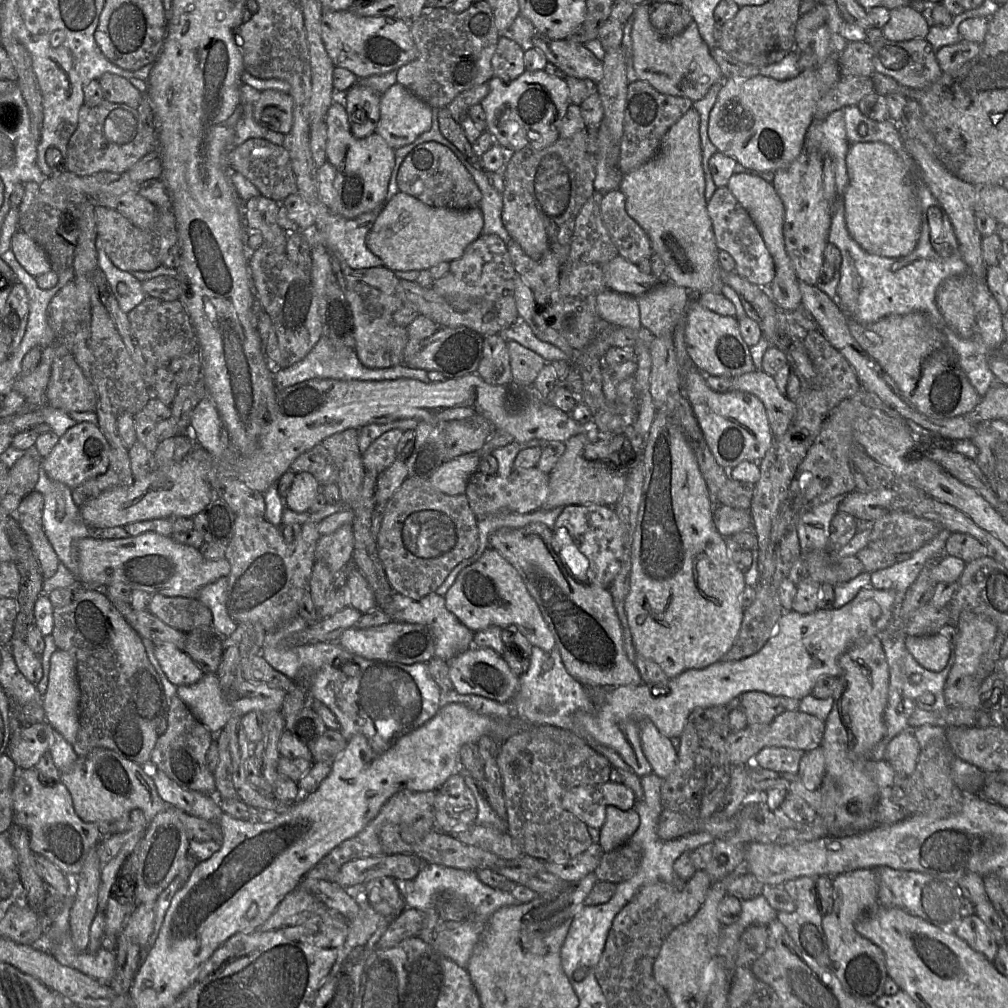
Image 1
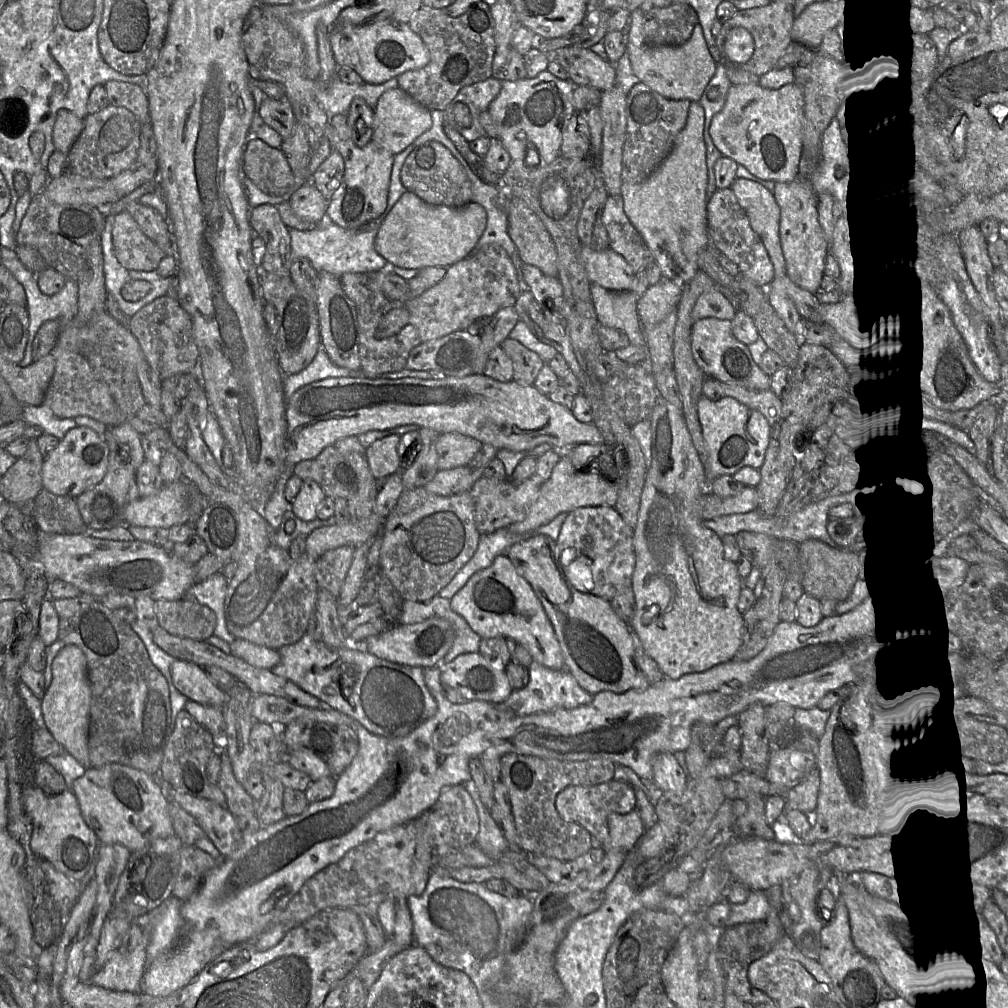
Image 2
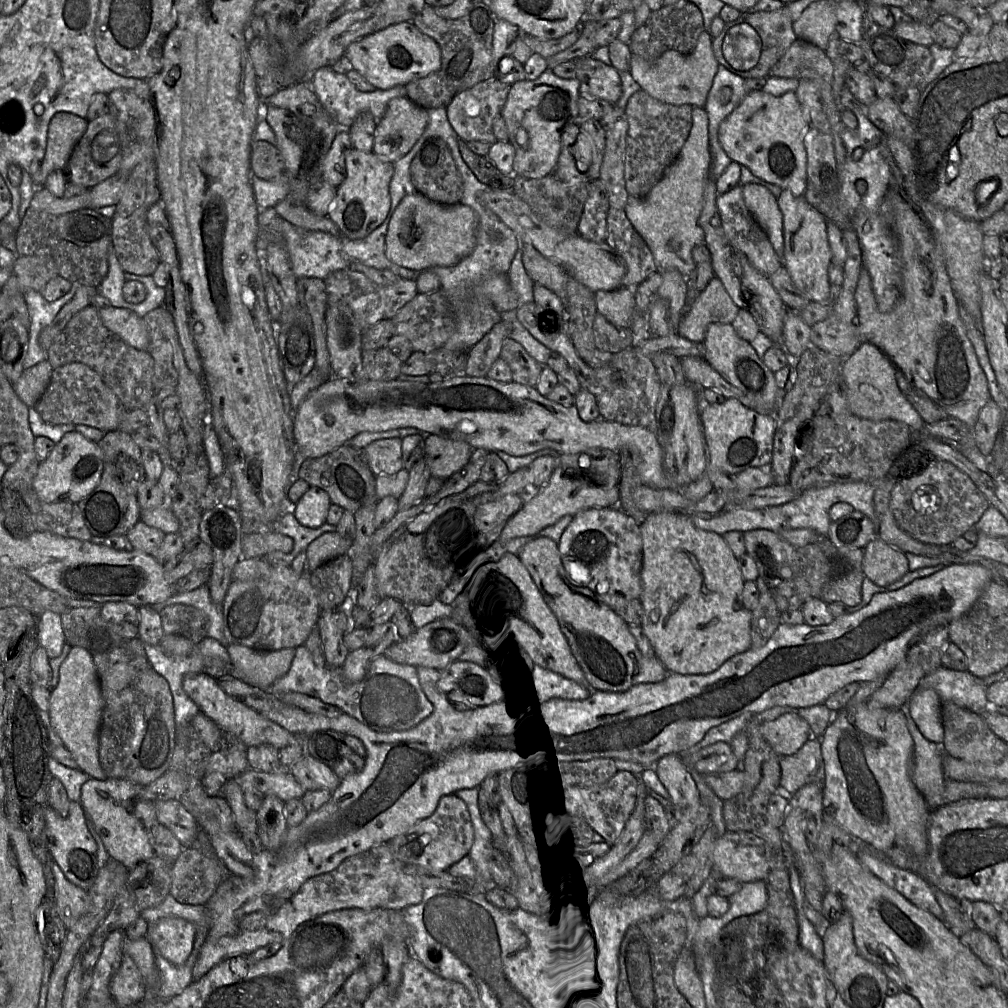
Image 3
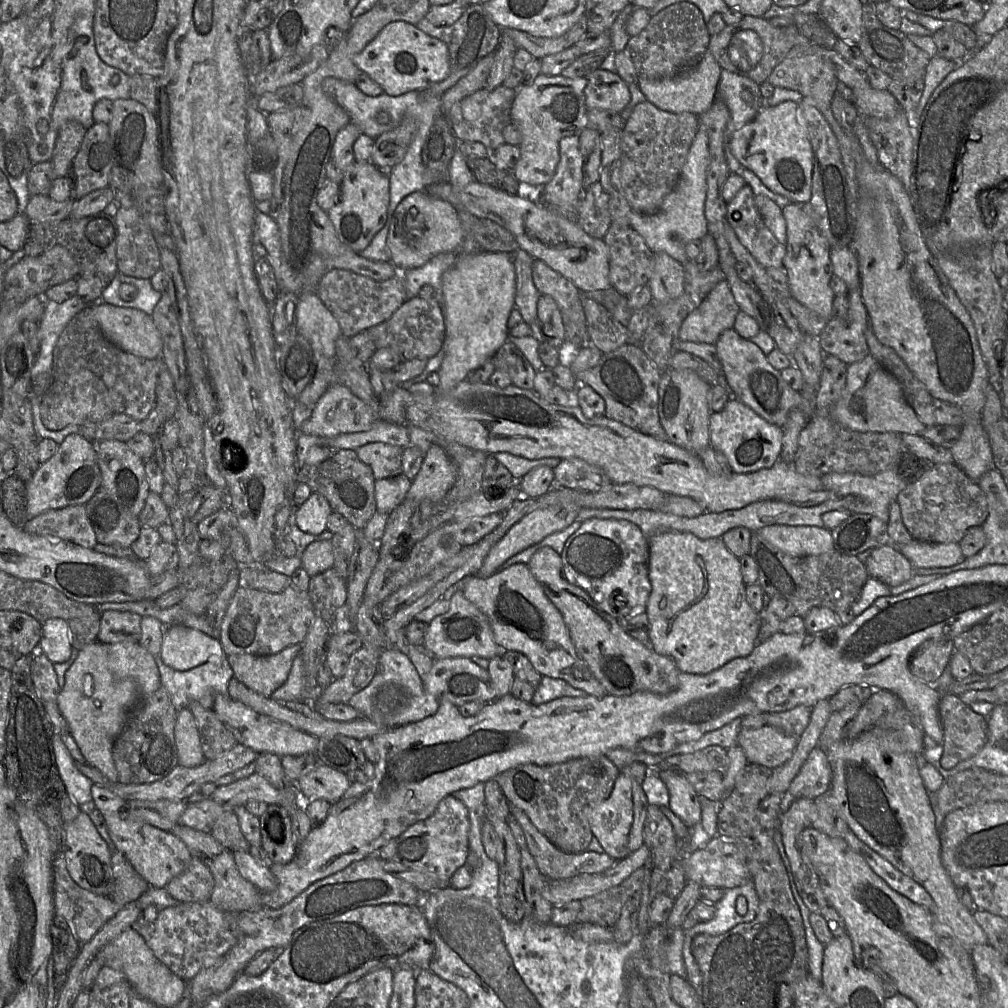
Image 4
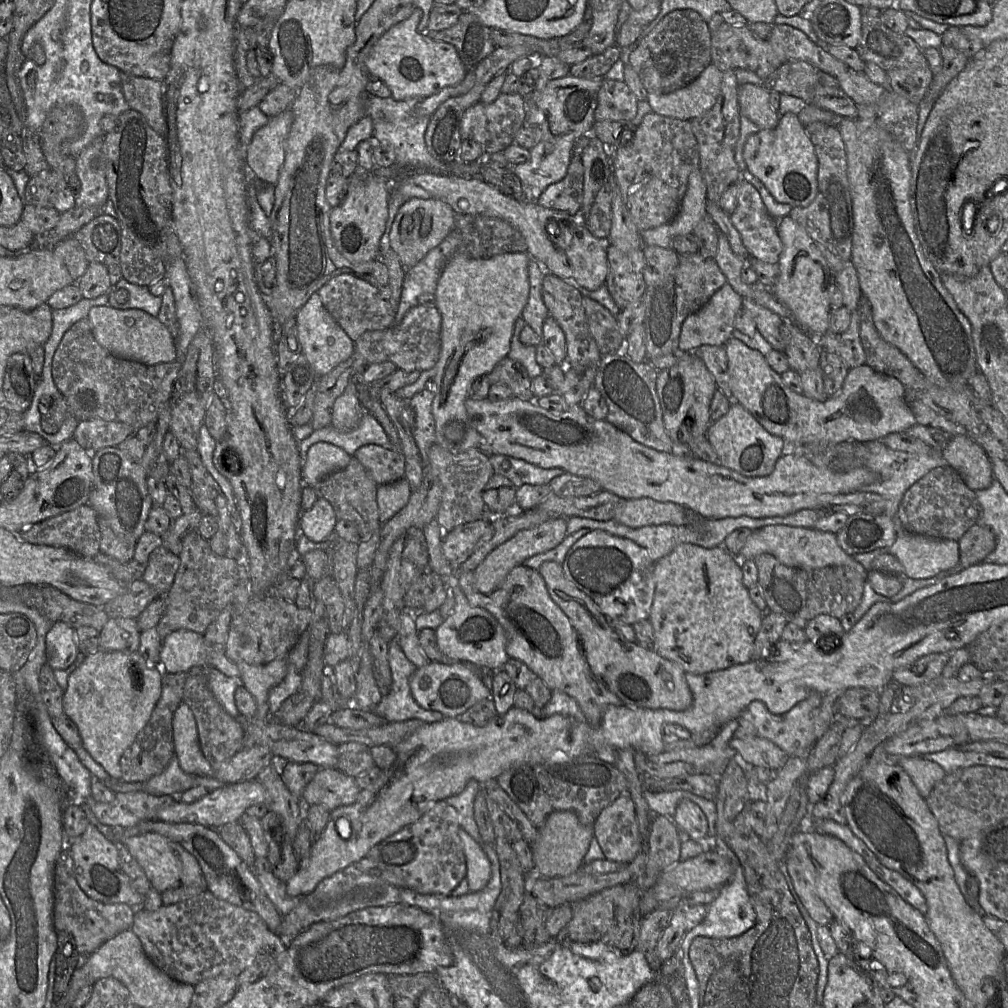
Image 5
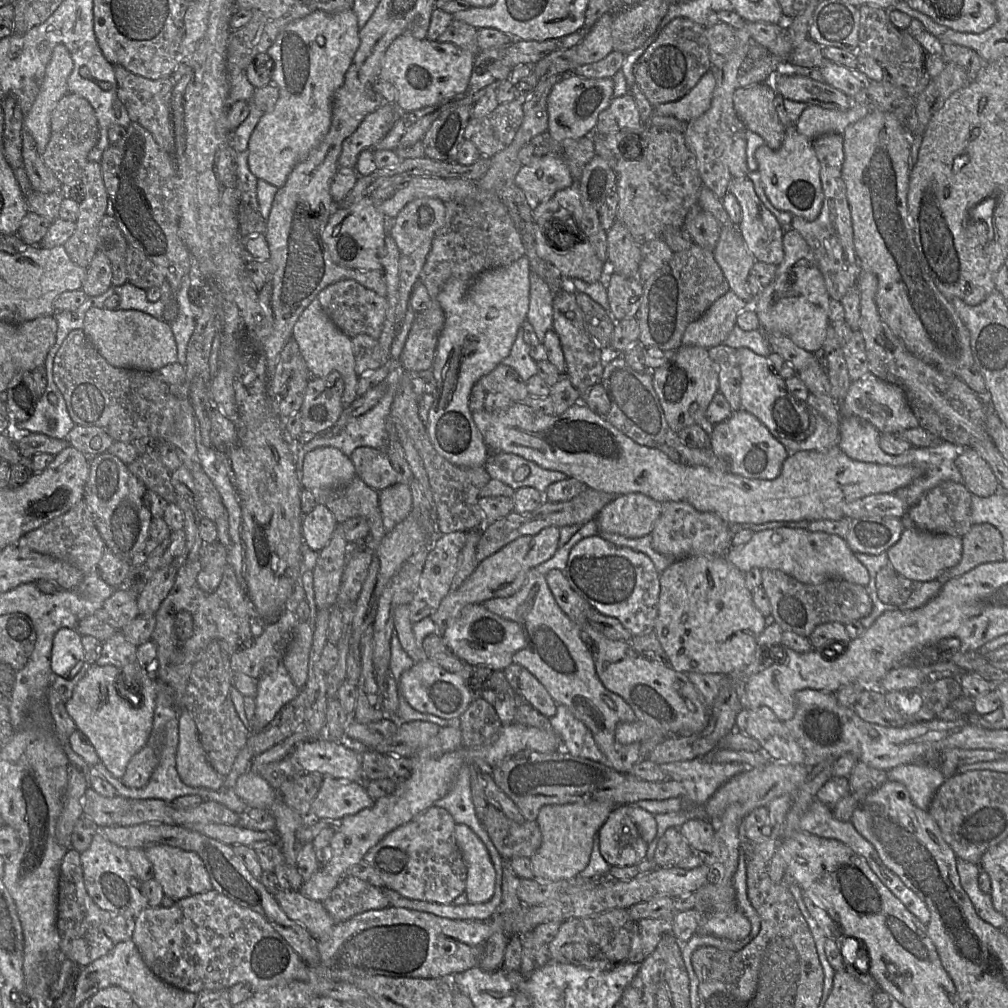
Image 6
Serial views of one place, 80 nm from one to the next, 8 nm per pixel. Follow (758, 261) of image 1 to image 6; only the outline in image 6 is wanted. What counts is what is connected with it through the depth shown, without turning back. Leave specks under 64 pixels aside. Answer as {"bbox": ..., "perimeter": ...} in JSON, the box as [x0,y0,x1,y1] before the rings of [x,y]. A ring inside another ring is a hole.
{"bbox":[728,177,784,266],"perimeter":[[[748,177],[732,179],[728,185],[728,192],[737,198],[741,207],[741,220],[736,226],[741,232],[748,250],[752,253],[755,260],[778,266],[784,257],[784,227],[781,226],[775,216],[763,204],[755,191],[753,182]]]}

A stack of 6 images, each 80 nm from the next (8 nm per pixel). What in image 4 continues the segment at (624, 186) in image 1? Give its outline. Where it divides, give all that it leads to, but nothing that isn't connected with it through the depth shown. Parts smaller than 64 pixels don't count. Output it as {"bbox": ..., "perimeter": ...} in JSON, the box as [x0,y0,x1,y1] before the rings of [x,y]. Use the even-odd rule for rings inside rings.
{"bbox":[630,124,710,265],"perimeter":[[[699,124],[676,187],[664,198],[655,214],[642,214],[632,210],[630,225],[645,240],[654,252],[665,252],[682,265],[689,261],[686,245],[692,240],[701,240],[707,233],[705,201],[707,191],[707,168],[710,162],[706,128]]]}

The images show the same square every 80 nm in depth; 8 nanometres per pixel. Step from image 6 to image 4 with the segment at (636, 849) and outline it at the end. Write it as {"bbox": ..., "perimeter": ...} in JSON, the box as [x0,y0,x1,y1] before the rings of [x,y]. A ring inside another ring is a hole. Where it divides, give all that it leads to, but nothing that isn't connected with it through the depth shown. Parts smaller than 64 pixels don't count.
{"bbox":[588,771,633,860],"perimeter":[[[620,771],[610,796],[594,806],[588,815],[593,835],[604,852],[615,860],[630,854],[628,841],[633,814],[631,778]]]}

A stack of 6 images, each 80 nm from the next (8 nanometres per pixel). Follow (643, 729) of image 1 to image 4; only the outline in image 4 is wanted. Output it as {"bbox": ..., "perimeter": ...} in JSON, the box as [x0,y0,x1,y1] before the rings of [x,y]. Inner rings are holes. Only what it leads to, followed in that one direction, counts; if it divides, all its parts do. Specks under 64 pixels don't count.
{"bbox":[659,770,702,828],"perimeter":[[[673,770],[659,772],[661,780],[669,790],[670,809],[687,827],[693,828],[701,821],[702,809],[699,794],[685,775]]]}

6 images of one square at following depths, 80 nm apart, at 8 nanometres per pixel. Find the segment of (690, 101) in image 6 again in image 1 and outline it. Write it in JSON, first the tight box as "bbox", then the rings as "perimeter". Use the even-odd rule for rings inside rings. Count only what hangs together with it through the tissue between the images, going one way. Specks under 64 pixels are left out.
{"bbox":[631,5,723,102],"perimeter":[[[637,5],[631,31],[633,66],[639,80],[648,82],[663,94],[682,96],[693,102],[701,100],[710,87],[723,78],[722,71],[702,39],[693,21],[683,33],[674,37],[660,35],[652,26],[649,5]]]}

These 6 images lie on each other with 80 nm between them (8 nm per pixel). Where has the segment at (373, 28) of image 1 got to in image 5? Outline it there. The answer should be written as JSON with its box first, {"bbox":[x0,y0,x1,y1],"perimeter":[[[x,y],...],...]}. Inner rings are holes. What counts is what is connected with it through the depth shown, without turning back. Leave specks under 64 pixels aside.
{"bbox":[365,8,468,100],"perimeter":[[[416,8],[408,19],[390,27],[373,45],[365,61],[369,72],[386,83],[395,100],[424,99],[444,87],[459,84],[468,72],[454,45],[418,32],[422,14]]]}

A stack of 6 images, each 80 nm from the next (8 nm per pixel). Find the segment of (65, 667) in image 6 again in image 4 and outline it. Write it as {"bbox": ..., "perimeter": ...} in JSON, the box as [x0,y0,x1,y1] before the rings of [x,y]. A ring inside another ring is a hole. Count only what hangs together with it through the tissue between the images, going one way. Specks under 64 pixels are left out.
{"bbox":[39,618,73,664],"perimeter":[[[61,618],[45,621],[41,625],[39,647],[52,664],[67,661],[73,649],[67,621]]]}

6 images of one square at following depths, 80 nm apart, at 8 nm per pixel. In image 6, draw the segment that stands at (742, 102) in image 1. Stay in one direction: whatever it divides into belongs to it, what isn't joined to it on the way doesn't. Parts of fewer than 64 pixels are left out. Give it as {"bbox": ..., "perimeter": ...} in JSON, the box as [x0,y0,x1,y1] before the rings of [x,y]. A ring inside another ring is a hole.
{"bbox":[755,124,824,221],"perimeter":[[[795,124],[786,128],[784,140],[779,149],[773,150],[764,144],[755,151],[755,159],[765,193],[775,208],[808,221],[818,217],[824,199],[819,174],[820,164],[812,141],[801,135]]]}

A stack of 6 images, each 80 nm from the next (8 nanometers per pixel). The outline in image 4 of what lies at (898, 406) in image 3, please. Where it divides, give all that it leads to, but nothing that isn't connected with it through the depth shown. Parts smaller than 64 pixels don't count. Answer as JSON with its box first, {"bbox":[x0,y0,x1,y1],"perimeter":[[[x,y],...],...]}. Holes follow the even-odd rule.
{"bbox":[829,354,925,435],"perimeter":[[[870,354],[847,366],[846,387],[829,416],[840,425],[858,432],[896,432],[921,435],[925,426],[907,403],[897,378]]]}

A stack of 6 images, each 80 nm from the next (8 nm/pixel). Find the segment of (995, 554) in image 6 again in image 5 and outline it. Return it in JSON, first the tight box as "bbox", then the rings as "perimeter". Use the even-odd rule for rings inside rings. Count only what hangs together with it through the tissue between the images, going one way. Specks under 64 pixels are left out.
{"bbox":[940,524,996,578],"perimeter":[[[977,524],[971,526],[959,539],[959,565],[948,570],[940,578],[984,562],[985,558],[995,549],[995,546],[996,537],[989,527]]]}

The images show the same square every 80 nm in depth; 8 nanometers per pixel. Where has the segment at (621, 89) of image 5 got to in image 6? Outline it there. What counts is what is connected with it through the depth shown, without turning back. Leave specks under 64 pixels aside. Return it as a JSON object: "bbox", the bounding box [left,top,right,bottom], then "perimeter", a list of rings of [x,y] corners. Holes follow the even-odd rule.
{"bbox":[594,92,642,136],"perimeter":[[[629,92],[612,98],[609,107],[599,114],[594,132],[605,136],[624,129],[640,129],[642,125],[638,106]]]}

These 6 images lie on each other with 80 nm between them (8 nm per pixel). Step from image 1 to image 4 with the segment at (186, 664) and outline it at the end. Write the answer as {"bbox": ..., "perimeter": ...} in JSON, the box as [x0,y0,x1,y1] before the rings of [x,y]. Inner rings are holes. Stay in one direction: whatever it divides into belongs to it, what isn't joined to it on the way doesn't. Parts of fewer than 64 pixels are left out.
{"bbox":[212,694,319,757],"perimeter":[[[217,694],[213,700],[212,710],[218,719],[232,732],[238,744],[247,746],[258,753],[272,753],[283,757],[315,754],[319,738],[296,729],[291,725],[270,716],[257,713],[229,695]]]}

